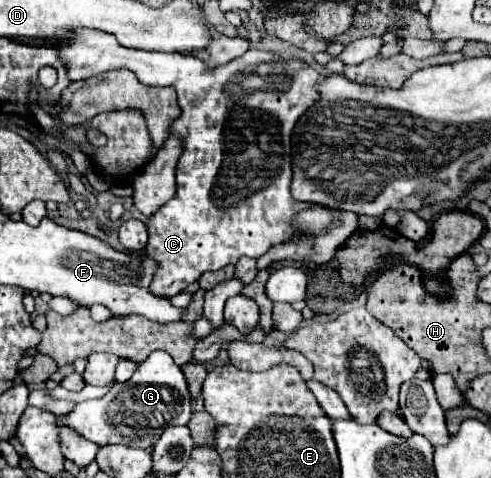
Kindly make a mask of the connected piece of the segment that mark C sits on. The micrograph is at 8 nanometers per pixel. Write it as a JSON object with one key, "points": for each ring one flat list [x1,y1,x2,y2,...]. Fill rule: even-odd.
{"points":[[78,32,78,36,74,40,60,40,60,52,62,52,62,58,66,58,66,66,68,66,68,76,70,80,86,80,90,76,96,76,96,74,102,74,102,72,108,72,108,70,114,70,114,68,128,68,132,70,138,80,146,86,158,86,158,88,174,88,176,94,178,94,178,104,182,108,182,114,178,120,174,120,172,124,172,134,180,136,184,140,184,152,178,160,178,166,176,166,176,196,166,202,150,220,148,220,148,246,146,246,146,252,150,256,154,256,160,264,158,272,154,274,154,280,150,284,150,290,158,296,174,296,178,292,182,292,188,284,192,284,194,280,198,280,204,272,208,270,220,270,228,264,236,264,238,258,242,256,250,256,250,258,260,258,270,246,278,244,278,242,286,242,292,238,292,228,290,228,290,220,294,218,296,212,308,208,310,204,304,204,304,202,298,202,292,198,290,194,290,182,292,182,292,144,290,144,290,138,292,138,292,130,298,122,298,116,302,116,310,106,314,106,316,100,320,100,318,96,318,90,316,90,316,84,318,84,318,72,312,70,312,68,300,68,300,70,290,70,290,64,288,60,284,58,278,58,278,56,272,56,272,54,264,54,264,52,258,52,258,60,250,60,246,56,240,56,228,64,220,64,216,68,208,68,208,64,196,56,184,56,184,54,166,54,166,52,148,52,148,50,134,50,134,48,126,48,122,44,118,44,118,40,114,40,114,36,106,36,104,32]]}

